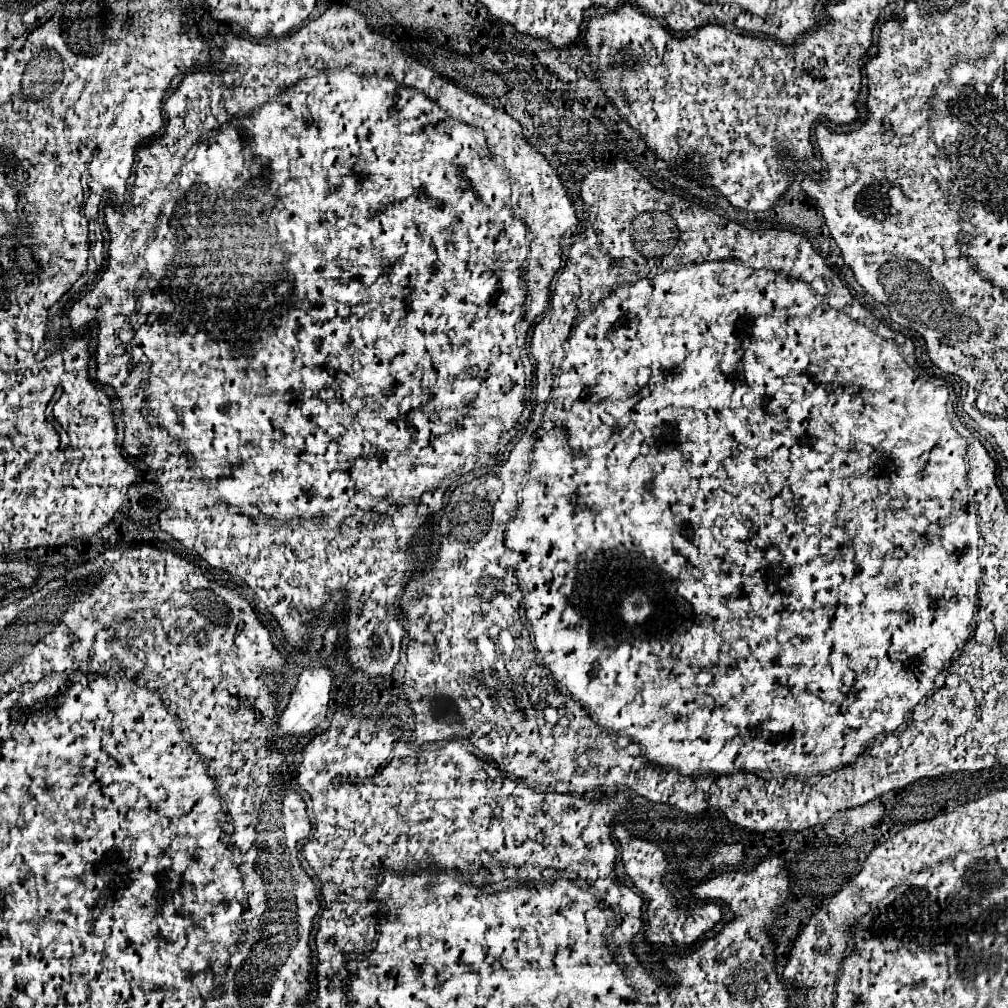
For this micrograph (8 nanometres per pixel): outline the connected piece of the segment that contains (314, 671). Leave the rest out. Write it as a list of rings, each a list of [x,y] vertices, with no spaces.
[[[326,665],[304,667],[292,697],[278,719],[276,737],[308,735],[326,719],[332,671]]]

